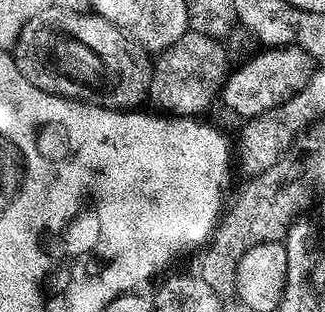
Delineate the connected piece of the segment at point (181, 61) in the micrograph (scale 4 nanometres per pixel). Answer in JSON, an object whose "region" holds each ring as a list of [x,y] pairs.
{"region":[[[188,31],[157,54],[150,74],[148,101],[155,110],[166,115],[197,118],[213,101],[219,100],[228,76],[228,50],[217,37]]]}

